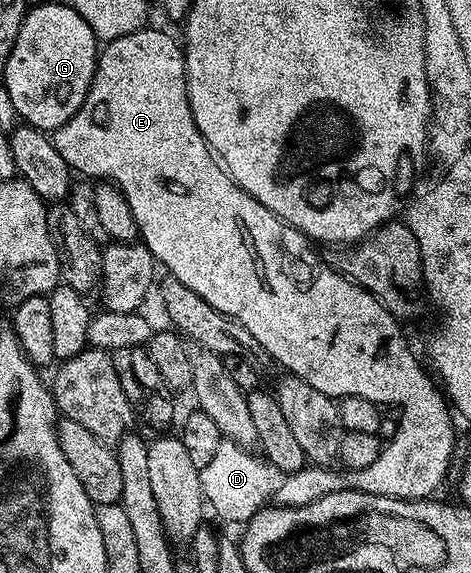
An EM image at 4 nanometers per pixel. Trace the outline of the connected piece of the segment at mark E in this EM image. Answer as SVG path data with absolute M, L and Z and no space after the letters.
M142 28L127 36L110 37L100 47L90 90L87 92L82 106L66 123L52 131L51 137L55 148L59 148L59 156L63 156L63 160L67 160L70 171L89 180L104 180L106 183L116 186L127 200L127 204L131 208L131 216L135 216L140 241L153 254L155 262L162 267L165 265L170 270L168 273L172 277L179 279L187 288L191 288L191 292L195 292L195 296L201 296L207 304L211 304L211 308L215 308L226 318L234 318L236 322L243 324L243 328L247 328L247 332L251 332L251 336L255 336L255 340L259 340L262 351L266 355L270 354L282 366L282 371L294 374L299 380L311 384L311 388L319 388L319 392L323 392L328 398L334 400L340 400L347 396L363 396L363 400L371 400L382 408L398 406L401 409L401 414L399 413L397 418L396 432L378 449L376 460L367 464L367 468L340 472L341 474L319 472L313 478L301 478L301 486L338 486L341 490L358 490L371 496L387 496L395 500L415 500L436 495L433 493L440 488L441 481L444 480L445 473L449 470L449 461L453 458L454 415L451 413L450 403L447 401L442 387L435 381L434 375L428 369L425 371L421 367L420 360L413 355L413 350L409 347L404 332L401 331L402 323L394 318L393 314L375 295L364 290L353 279L346 278L340 269L333 267L332 270L317 255L318 247L310 239L306 238L304 234L300 234L295 227L286 224L279 216L275 216L275 212L263 208L263 204L259 204L259 200L255 200L247 192L243 192L243 188L236 186L232 178L226 174L225 167L221 165L209 145L203 140L199 128L195 128L195 116L191 116L191 104L185 83L185 51L182 43L178 39L176 42L165 30L149 29Z

